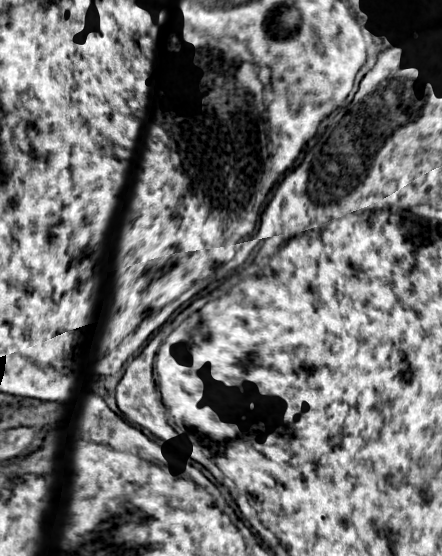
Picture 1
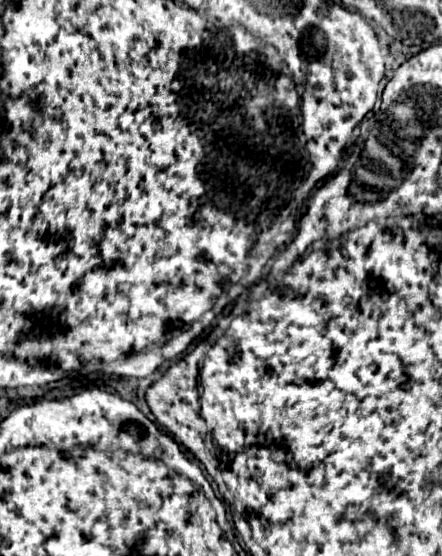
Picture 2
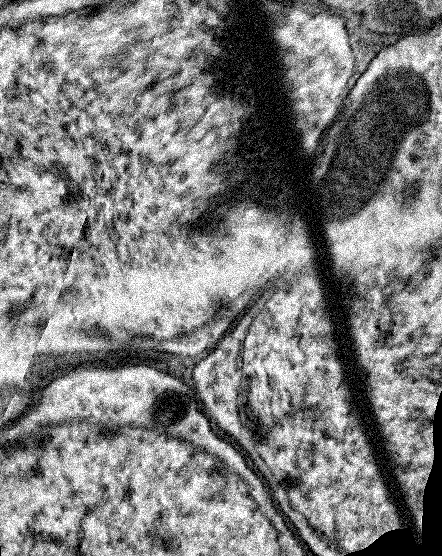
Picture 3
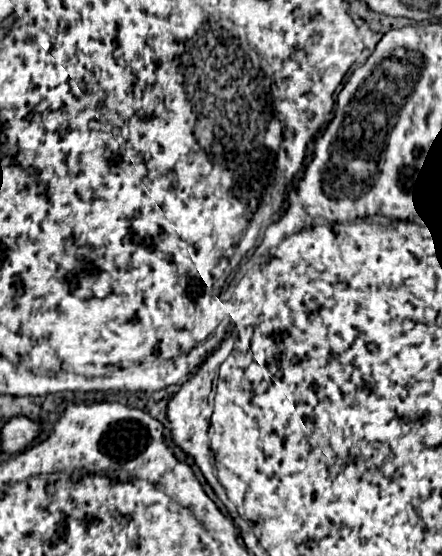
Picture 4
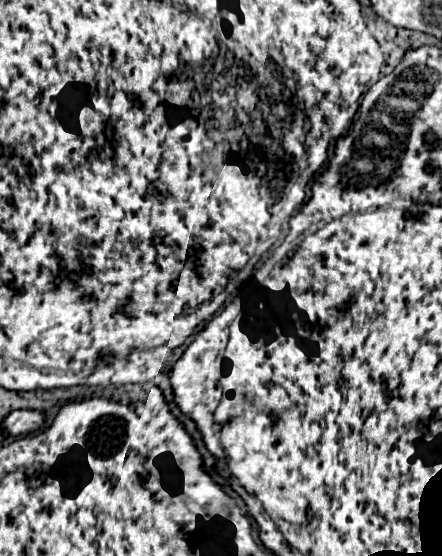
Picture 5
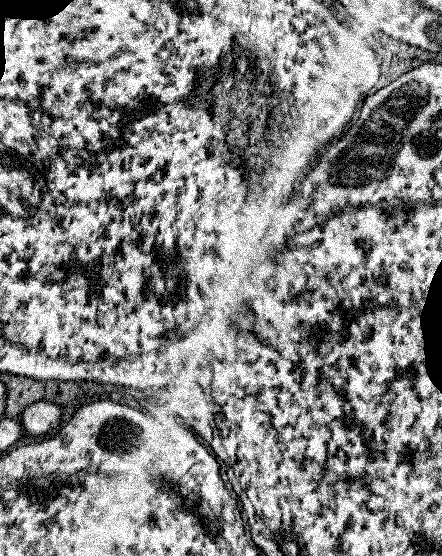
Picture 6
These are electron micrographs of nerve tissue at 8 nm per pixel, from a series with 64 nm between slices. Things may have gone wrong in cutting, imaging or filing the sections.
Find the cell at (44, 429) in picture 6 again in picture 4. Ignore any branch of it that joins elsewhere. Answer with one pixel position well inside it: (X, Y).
(19, 433)

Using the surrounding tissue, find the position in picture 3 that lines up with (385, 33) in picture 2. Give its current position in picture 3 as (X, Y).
(357, 25)

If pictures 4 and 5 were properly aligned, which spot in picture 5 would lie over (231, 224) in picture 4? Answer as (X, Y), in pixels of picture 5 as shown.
(250, 223)

